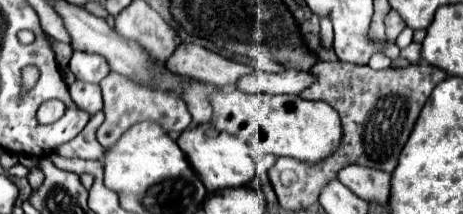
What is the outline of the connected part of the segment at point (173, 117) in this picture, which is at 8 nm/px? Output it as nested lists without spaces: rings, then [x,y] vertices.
[[[110,73],[102,83],[100,83],[102,95],[104,95],[104,113],[106,119],[104,123],[98,127],[96,131],[96,139],[100,145],[104,147],[112,147],[120,135],[132,127],[138,121],[154,121],[158,123],[164,131],[184,131],[190,125],[190,113],[184,105],[184,101],[180,99],[180,95],[176,93],[168,93],[168,91],[154,91],[142,85],[136,85],[132,79],[118,75],[118,73]]]

